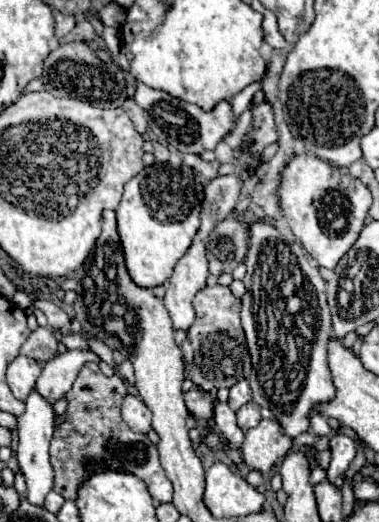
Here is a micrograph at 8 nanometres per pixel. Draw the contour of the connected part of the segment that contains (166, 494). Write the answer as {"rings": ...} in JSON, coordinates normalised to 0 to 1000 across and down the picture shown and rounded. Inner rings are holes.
{"rings":[[[230,693],[193,743],[177,751],[172,805],[145,820],[135,843],[135,889],[145,900],[145,943],[177,958],[203,950],[203,923],[214,923],[214,877],[266,877],[288,885],[303,900],[330,900],[361,908],[393,935],[398,950],[420,962],[456,958],[456,931],[420,889],[414,854],[388,839],[388,831],[351,828],[319,801],[319,770],[335,759],[335,739],[309,716],[282,724],[256,697]]]}

